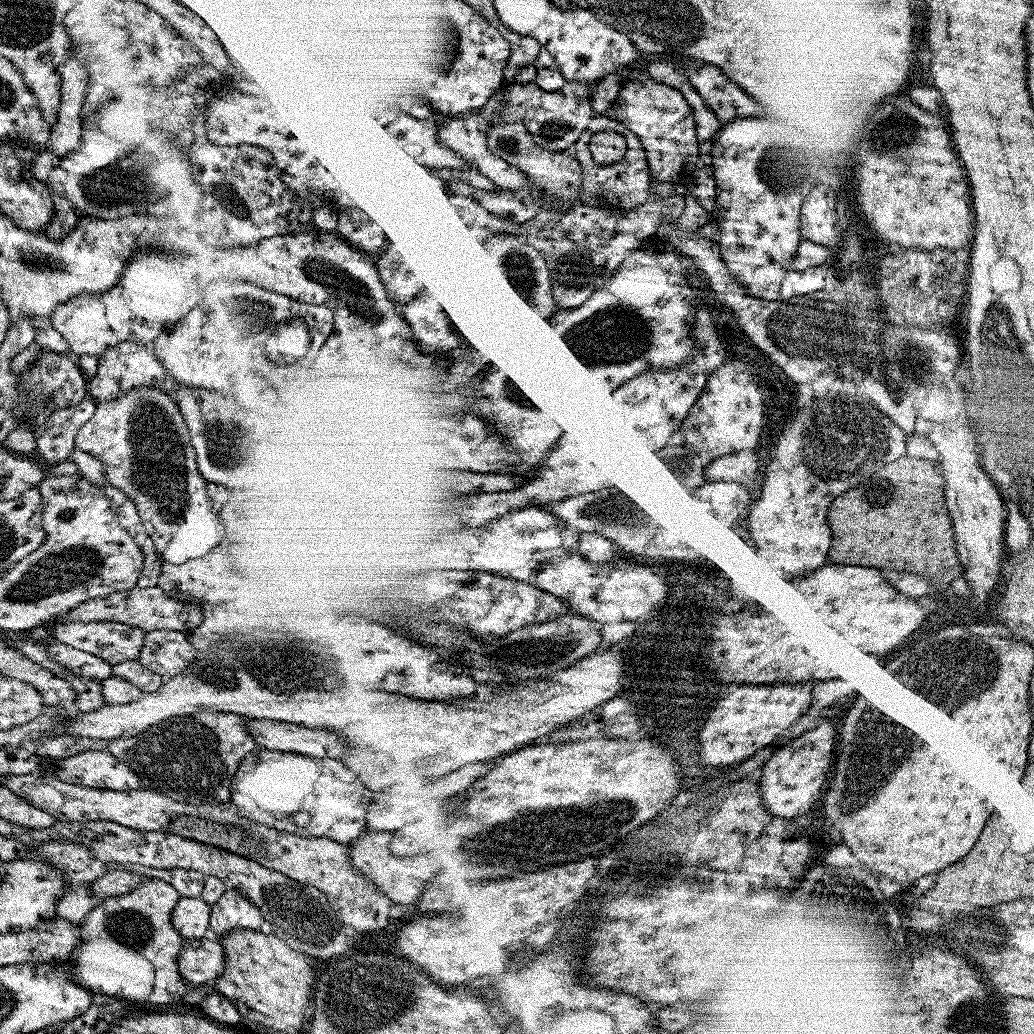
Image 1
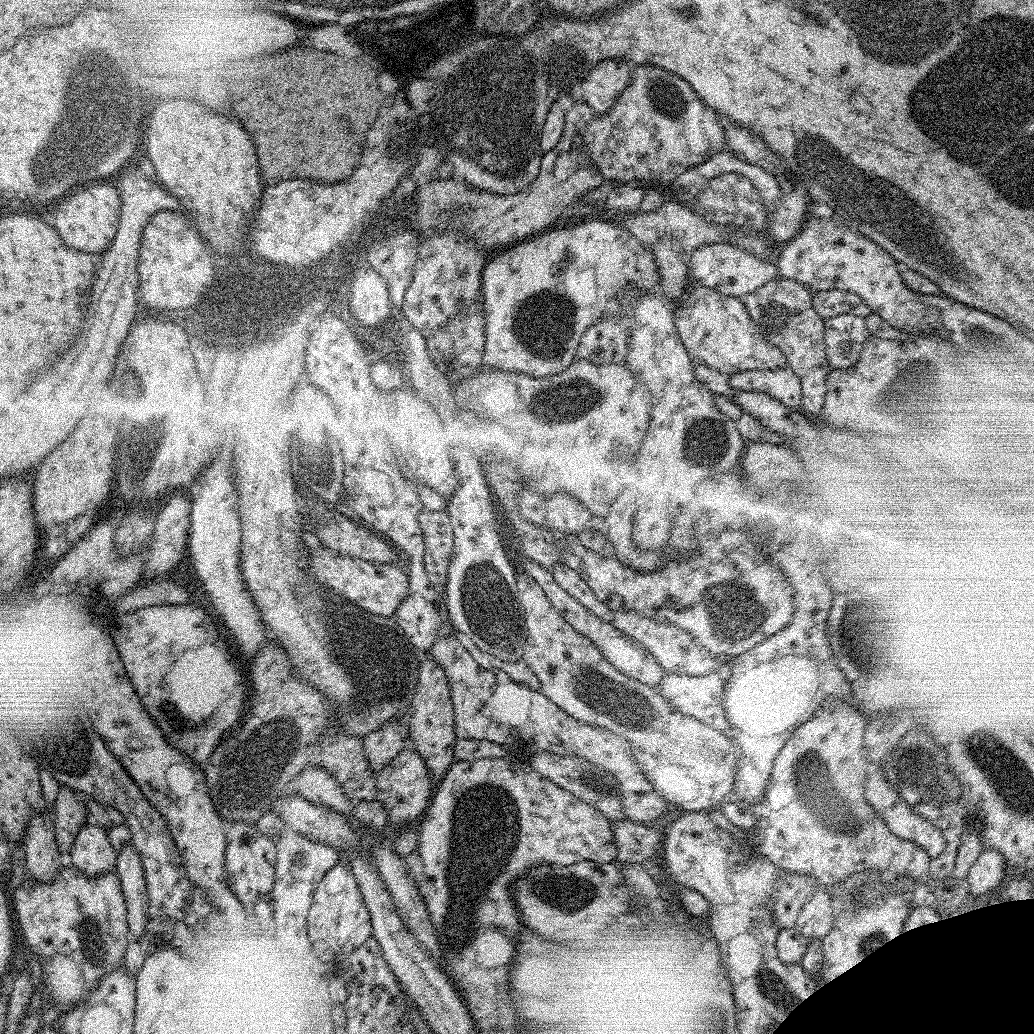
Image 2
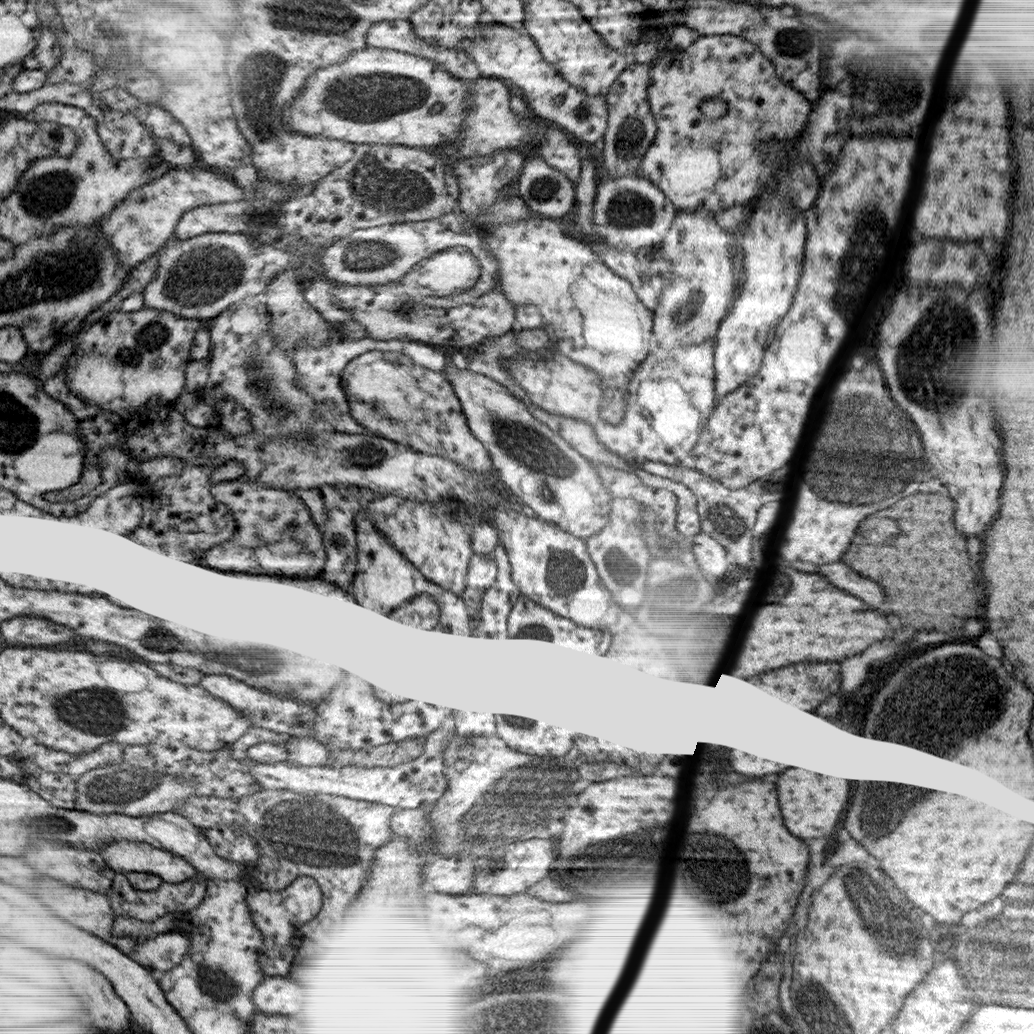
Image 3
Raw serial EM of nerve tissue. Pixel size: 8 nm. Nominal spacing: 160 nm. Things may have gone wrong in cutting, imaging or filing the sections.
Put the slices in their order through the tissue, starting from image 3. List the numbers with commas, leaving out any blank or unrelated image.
3, 1, 2

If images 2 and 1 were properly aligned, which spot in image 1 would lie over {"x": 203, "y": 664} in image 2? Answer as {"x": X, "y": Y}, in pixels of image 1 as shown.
{"x": 294, "y": 772}

